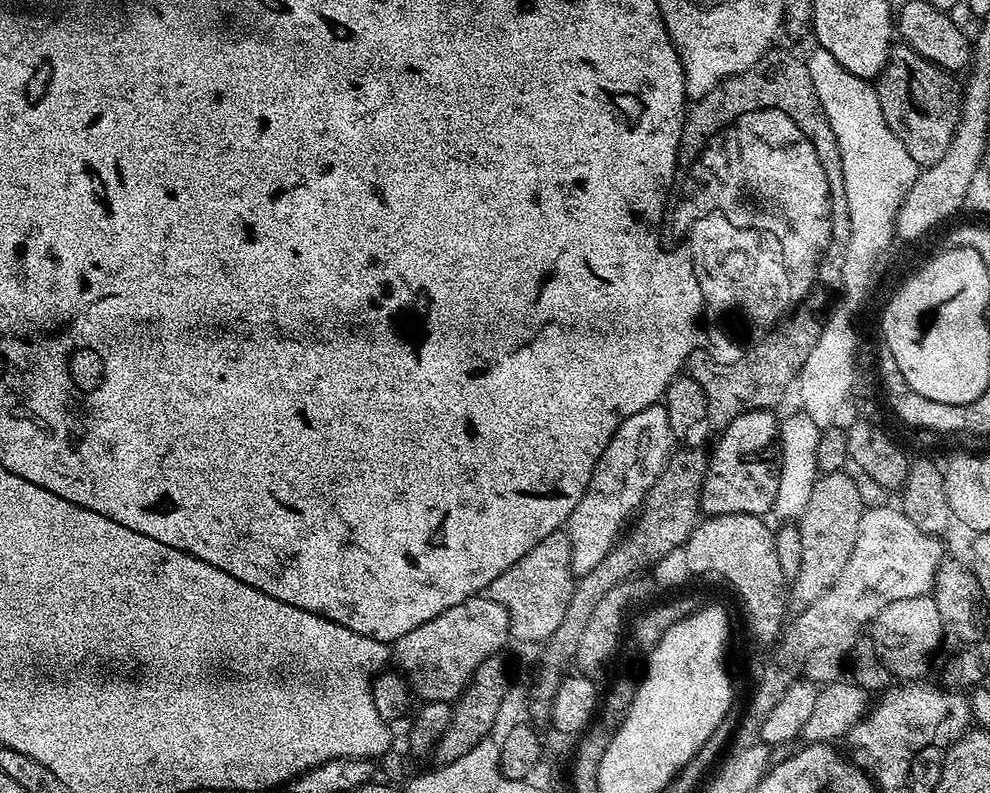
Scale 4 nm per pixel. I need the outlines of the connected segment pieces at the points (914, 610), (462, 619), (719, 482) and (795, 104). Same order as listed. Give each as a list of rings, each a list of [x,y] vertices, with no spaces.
[[[928,594],[891,601],[870,624],[870,637],[881,662],[895,679],[904,682],[914,682],[923,677],[930,656],[942,638],[942,631],[944,625],[937,604]]]
[[[487,594],[479,596],[471,596],[462,602],[458,602],[458,606],[450,606],[450,610],[442,610],[442,614],[438,614],[434,618],[430,618],[426,622],[422,622],[422,626],[414,626],[414,630],[410,630],[410,634],[402,634],[402,638],[398,638],[394,642],[394,664],[402,673],[404,680],[410,685],[411,691],[416,692],[421,697],[421,701],[430,700],[446,700],[455,701],[456,698],[467,687],[472,677],[472,672],[479,663],[486,658],[497,655],[501,651],[500,647],[504,643],[509,643],[510,633],[508,630],[508,615],[502,606],[498,606],[498,602],[494,602]]]
[[[759,408],[738,414],[734,422],[723,425],[724,437],[707,457],[700,491],[700,510],[704,516],[722,514],[771,513],[778,494],[780,472],[780,423],[775,411]]]
[[[769,50],[764,53],[754,66],[750,66],[742,74],[730,76],[718,87],[710,90],[710,94],[691,105],[684,121],[682,138],[680,139],[679,160],[692,160],[696,156],[696,148],[700,148],[700,140],[716,128],[716,124],[724,124],[728,116],[736,116],[736,112],[748,112],[748,108],[764,108],[764,104],[776,104],[776,108],[784,108],[784,112],[792,112],[811,137],[818,136],[818,130],[824,128],[828,121],[822,106],[818,102],[818,94],[814,94],[814,82],[810,82],[810,70],[803,59],[791,56],[788,52]]]

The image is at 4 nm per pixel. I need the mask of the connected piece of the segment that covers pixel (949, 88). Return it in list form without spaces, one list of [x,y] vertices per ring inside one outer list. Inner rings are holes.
[[[896,46],[888,53],[888,61],[884,63],[884,69],[881,70],[875,81],[874,87],[880,99],[882,114],[890,126],[890,130],[898,138],[898,142],[902,142],[902,146],[906,146],[906,154],[910,154],[910,158],[914,158],[914,162],[918,166],[937,164],[942,158],[942,154],[946,154],[946,150],[954,138],[960,121],[962,99],[962,88],[958,80],[956,84],[956,79],[957,77],[947,68],[940,68],[934,62],[922,58],[922,54],[918,54],[913,48]]]

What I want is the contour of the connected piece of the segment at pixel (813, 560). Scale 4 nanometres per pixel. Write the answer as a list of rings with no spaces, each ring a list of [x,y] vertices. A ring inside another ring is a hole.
[[[844,470],[825,472],[817,475],[813,482],[810,500],[806,502],[805,510],[798,519],[802,538],[802,570],[798,570],[798,578],[791,581],[786,596],[789,613],[800,613],[821,598],[836,583],[838,574],[845,569],[853,553],[860,516],[865,512],[866,504],[859,494],[855,479],[847,474]]]

